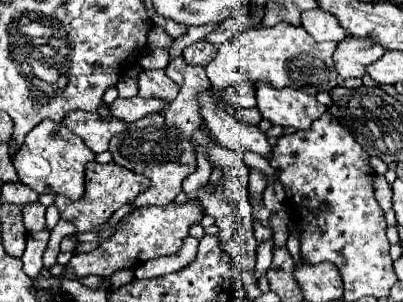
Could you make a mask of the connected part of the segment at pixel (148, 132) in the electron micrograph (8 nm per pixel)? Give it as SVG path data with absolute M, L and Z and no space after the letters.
M152 114L140 122L128 124L120 134L110 140L110 152L114 156L114 164L124 166L136 174L144 174L150 180L148 190L140 192L134 200L134 206L166 206L174 200L174 196L182 190L182 180L196 170L196 156L190 142L184 142L172 126L166 126L164 118Z

